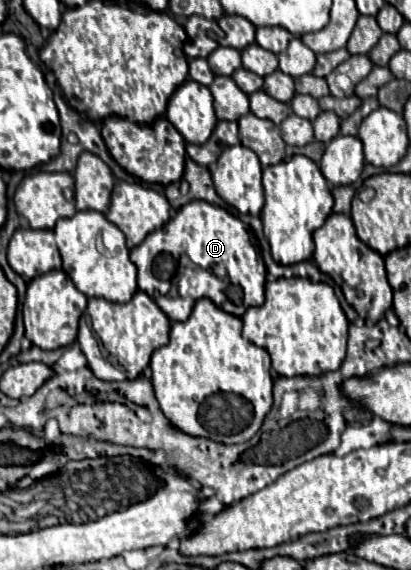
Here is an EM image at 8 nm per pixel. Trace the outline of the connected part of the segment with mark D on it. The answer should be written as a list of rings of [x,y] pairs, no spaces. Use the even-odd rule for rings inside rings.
[[[189,201],[183,209],[177,209],[175,215],[163,227],[151,231],[143,243],[131,249],[131,261],[137,265],[137,283],[139,289],[145,291],[173,321],[183,321],[189,317],[193,303],[201,297],[211,299],[219,309],[241,317],[247,307],[263,305],[263,287],[265,287],[265,263],[261,251],[255,247],[247,225],[237,217],[231,215],[227,209],[217,205],[207,205],[207,201]],[[229,287],[239,287],[243,297],[239,303],[231,301],[227,295]]]

